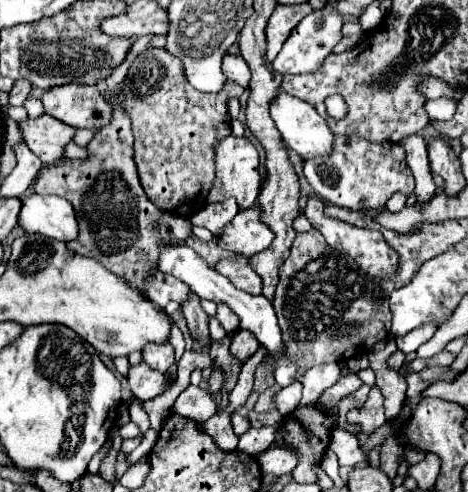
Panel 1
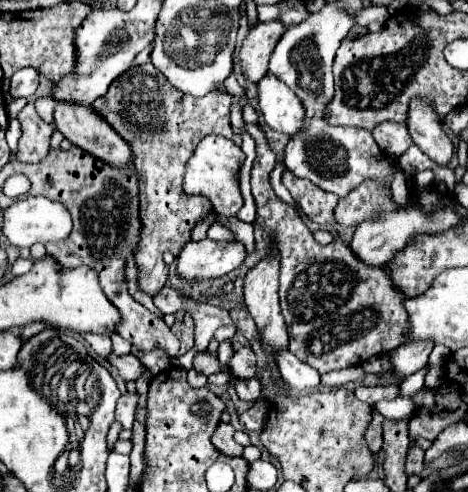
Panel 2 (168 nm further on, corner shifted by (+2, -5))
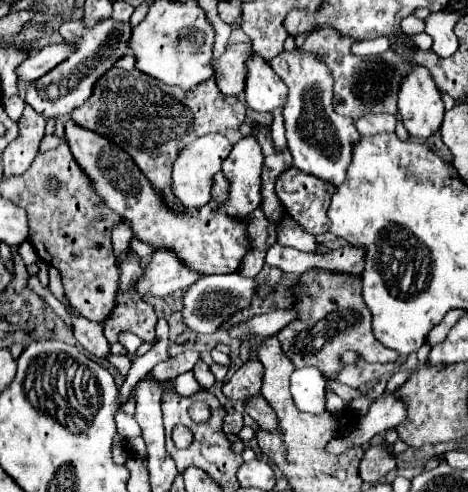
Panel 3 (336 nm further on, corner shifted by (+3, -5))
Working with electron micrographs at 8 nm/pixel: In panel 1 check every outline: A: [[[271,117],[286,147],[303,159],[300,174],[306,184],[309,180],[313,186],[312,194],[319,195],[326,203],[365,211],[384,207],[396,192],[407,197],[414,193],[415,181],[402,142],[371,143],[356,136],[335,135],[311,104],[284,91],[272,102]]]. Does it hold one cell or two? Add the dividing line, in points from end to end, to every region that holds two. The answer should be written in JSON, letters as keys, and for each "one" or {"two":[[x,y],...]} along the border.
{"A":{"two":[[335,135],[332,152],[326,156],[303,161]]}}

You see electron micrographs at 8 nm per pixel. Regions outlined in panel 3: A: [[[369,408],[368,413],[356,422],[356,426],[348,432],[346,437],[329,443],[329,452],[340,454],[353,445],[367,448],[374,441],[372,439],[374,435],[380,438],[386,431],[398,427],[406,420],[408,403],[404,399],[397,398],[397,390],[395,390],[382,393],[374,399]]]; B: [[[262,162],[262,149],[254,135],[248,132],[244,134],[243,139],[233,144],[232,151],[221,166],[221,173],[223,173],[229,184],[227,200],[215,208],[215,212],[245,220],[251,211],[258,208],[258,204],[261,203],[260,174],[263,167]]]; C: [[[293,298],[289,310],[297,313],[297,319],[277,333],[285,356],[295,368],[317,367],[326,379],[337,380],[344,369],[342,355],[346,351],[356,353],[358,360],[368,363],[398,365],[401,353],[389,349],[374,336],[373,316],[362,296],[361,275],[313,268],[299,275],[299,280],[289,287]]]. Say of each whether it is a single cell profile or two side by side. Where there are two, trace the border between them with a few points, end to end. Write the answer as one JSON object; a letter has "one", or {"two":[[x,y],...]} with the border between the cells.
{"A":"one","B":"one","C":"one"}

